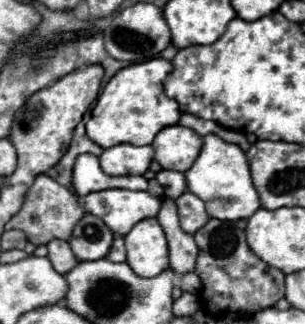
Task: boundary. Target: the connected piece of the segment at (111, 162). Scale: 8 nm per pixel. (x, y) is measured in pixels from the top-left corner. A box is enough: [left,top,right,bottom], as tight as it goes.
[101,145,153,175]

